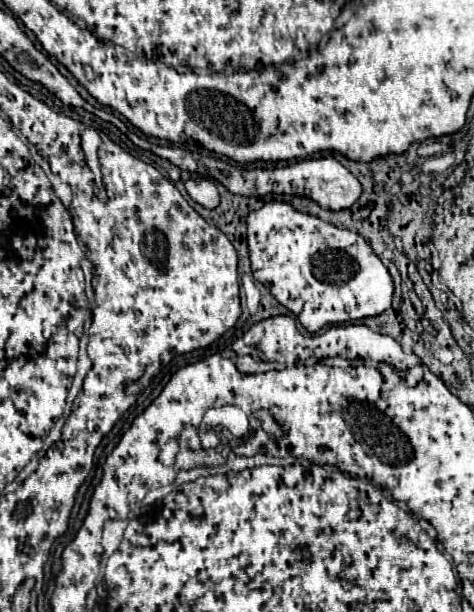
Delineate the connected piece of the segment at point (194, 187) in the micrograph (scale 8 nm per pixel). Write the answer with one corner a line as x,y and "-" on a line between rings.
187,180
185,182
185,190
187,194
201,206
205,208
217,208
219,206
219,192
217,192
217,186
213,180

